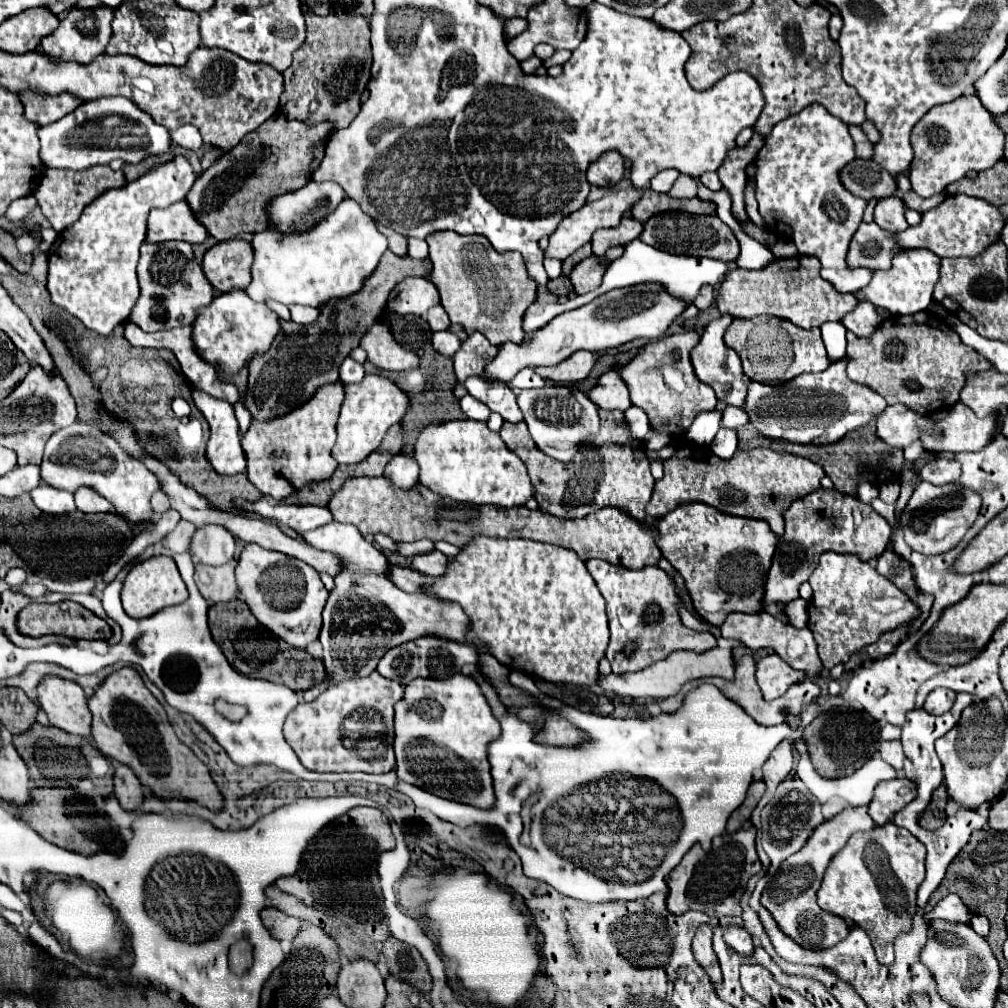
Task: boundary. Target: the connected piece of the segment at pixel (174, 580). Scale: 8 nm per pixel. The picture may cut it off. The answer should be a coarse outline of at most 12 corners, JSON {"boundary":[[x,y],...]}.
{"boundary":[[171,557],[131,569],[121,599],[145,619],[183,603],[187,587]]}

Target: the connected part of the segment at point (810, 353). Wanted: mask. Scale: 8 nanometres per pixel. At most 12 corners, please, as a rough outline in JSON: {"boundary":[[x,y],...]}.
{"boundary":[[733,319],[725,345],[757,383],[829,367],[819,329]]}

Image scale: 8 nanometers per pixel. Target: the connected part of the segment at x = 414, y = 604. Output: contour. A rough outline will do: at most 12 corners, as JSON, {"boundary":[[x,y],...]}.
{"boundary":[[349,523],[301,537],[345,563],[323,611],[331,685],[393,647],[467,641],[457,603],[405,593]]}

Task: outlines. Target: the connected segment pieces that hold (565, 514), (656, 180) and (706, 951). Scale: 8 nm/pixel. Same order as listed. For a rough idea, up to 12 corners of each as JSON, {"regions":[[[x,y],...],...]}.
{"regions":[[[621,411],[569,463],[525,423],[499,435],[527,465],[541,511],[581,519],[619,507],[643,525],[653,477]],[[665,169],[651,179],[651,189],[667,193],[673,187],[679,171]],[[701,925],[693,939],[697,963],[713,985],[721,985],[721,969],[711,947],[711,929]]]}

